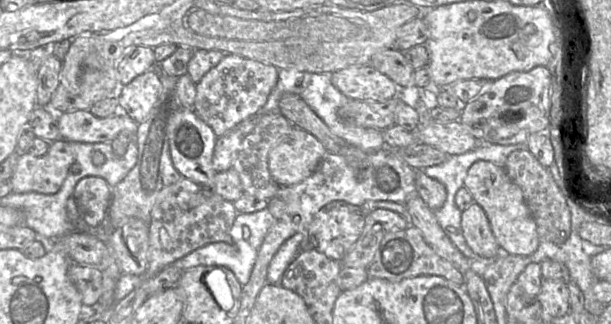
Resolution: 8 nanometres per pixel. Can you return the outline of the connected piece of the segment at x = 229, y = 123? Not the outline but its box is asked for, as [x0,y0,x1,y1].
[192,54,279,138]

